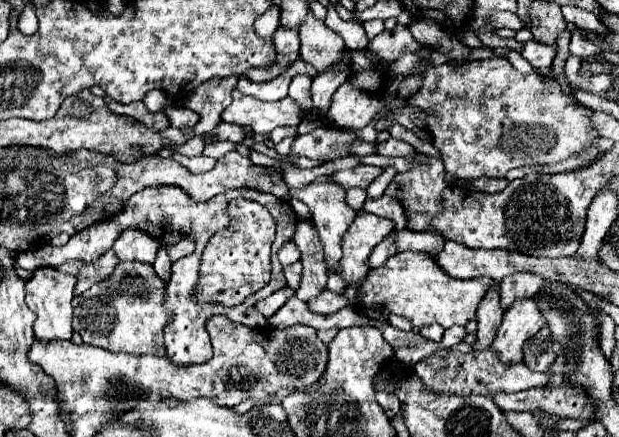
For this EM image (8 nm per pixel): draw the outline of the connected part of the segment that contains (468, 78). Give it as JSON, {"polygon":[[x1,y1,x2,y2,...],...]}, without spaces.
{"polygon":[[504,56,490,60,470,60,464,64,430,66,424,72,422,88,408,100,410,106,424,112,428,132,432,132,434,146,444,154,446,172,454,178,504,178,508,170,528,164,556,164,570,154,582,152,592,140,590,110,566,96,560,84,550,76,520,74]]}

